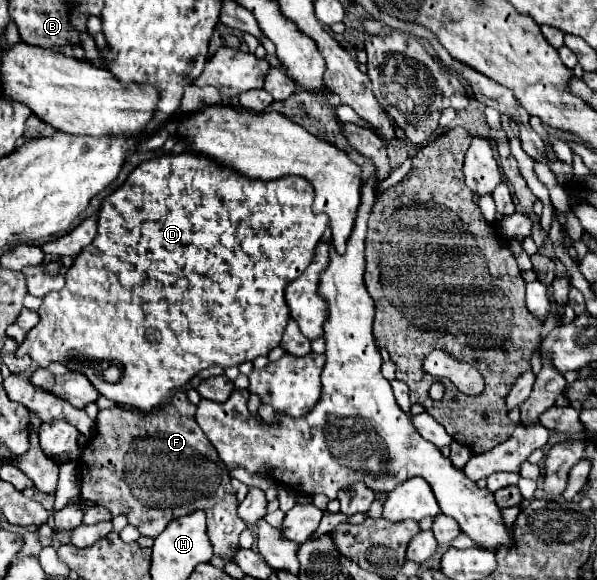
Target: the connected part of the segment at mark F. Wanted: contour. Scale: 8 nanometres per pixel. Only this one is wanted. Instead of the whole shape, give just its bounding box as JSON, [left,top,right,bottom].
[79,391,245,561]

